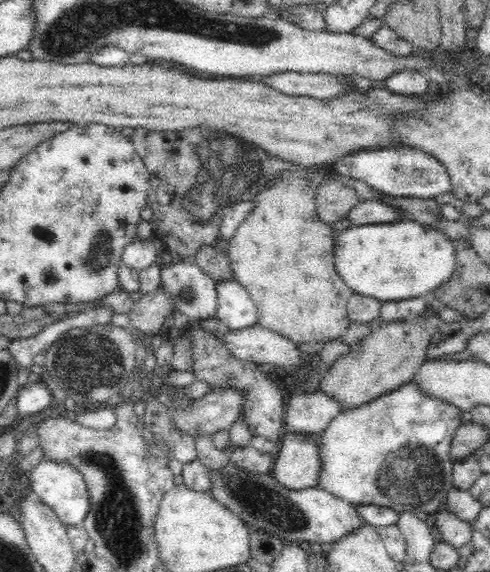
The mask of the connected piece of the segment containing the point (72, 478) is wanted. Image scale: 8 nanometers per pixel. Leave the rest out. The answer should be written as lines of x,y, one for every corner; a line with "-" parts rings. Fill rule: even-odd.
42,460
33,467
26,477
30,482
32,493
36,494
40,501
50,506
56,515
66,526
81,523
88,515
90,507
90,494
84,476
68,464
68,462
54,462

